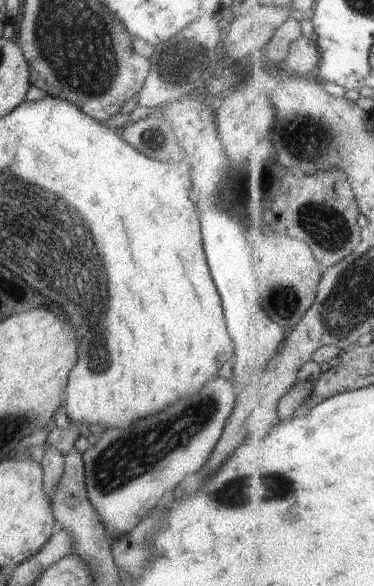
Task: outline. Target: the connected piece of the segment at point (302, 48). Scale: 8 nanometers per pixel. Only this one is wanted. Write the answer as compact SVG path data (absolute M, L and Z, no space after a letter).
M301 37L290 48L285 66L294 75L314 76L321 66L322 56L314 38Z

